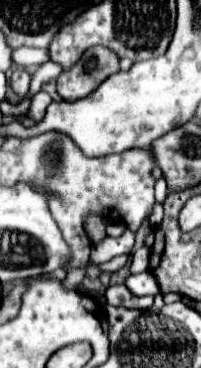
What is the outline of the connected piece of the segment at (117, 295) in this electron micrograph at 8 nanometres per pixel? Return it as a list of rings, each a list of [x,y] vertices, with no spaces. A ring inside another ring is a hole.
[[[124,284],[108,286],[104,296],[106,296],[106,304],[110,306],[124,306],[124,308],[138,308],[138,310],[150,308],[154,300],[152,296],[132,296],[132,292],[124,288]]]

